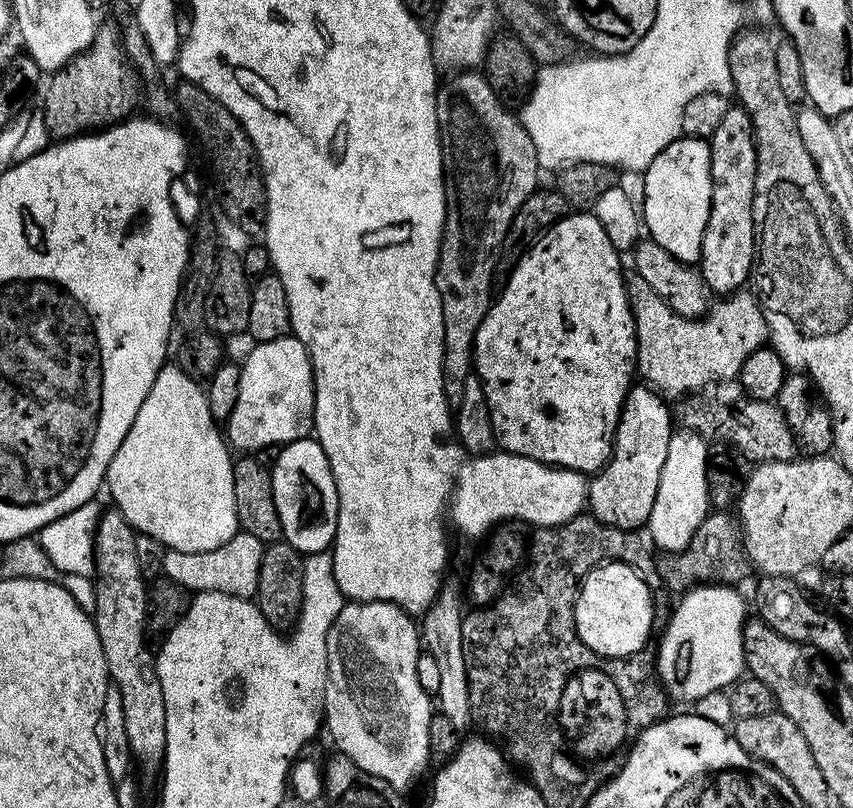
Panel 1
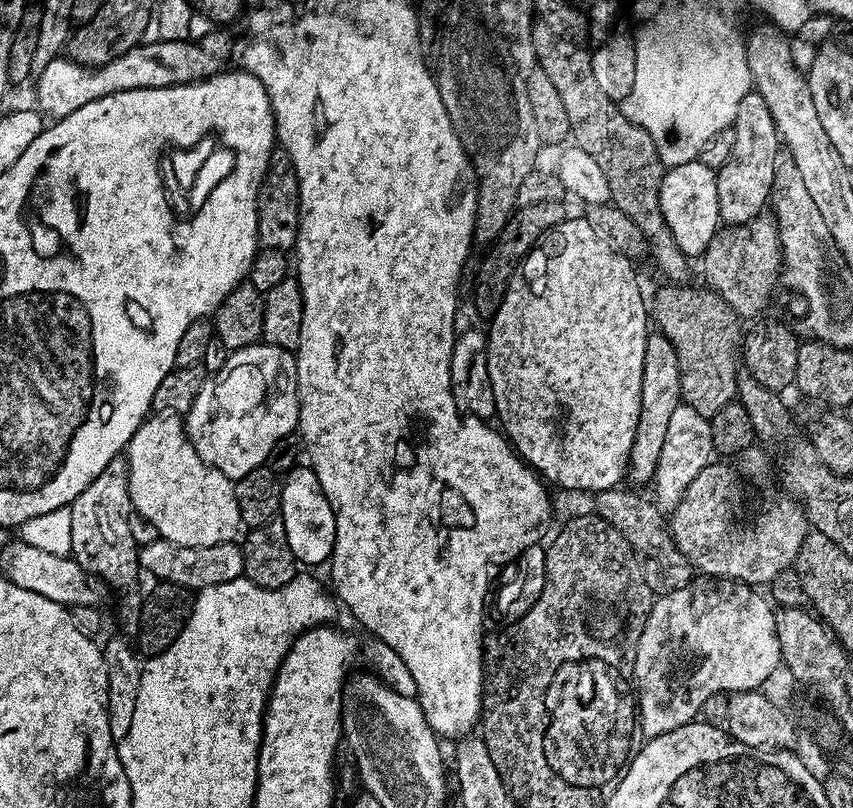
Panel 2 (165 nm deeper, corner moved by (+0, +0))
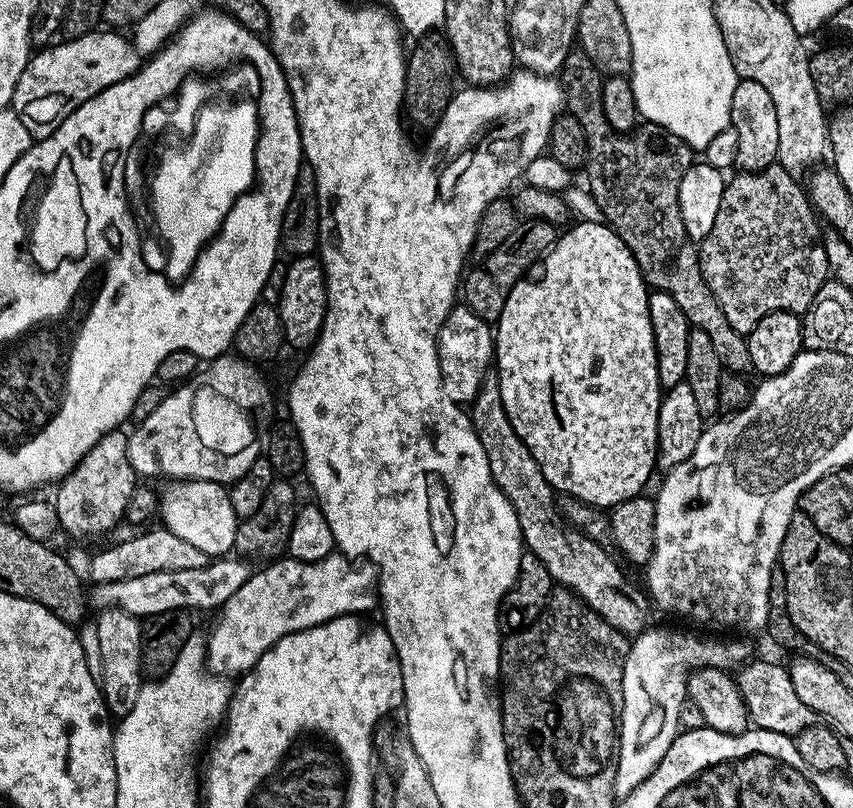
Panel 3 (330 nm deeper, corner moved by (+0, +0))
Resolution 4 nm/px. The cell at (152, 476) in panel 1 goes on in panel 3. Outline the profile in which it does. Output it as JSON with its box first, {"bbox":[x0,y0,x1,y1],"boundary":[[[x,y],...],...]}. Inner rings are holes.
{"bbox":[158,480,238,558],"boundary":[[[172,480],[159,493],[158,516],[163,527],[169,528],[178,538],[191,542],[209,558],[227,557],[236,546],[238,518],[230,506],[228,488],[209,480]]]}

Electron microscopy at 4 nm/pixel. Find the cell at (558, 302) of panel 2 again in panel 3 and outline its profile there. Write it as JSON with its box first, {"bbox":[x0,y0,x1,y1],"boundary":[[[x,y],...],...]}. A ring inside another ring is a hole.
{"bbox":[494,219,662,510],"boundary":[[[581,219],[569,232],[561,231],[556,243],[543,257],[539,268],[540,276],[533,275],[531,278],[520,280],[514,286],[514,290],[510,290],[510,298],[506,298],[506,306],[502,306],[500,319],[494,324],[494,375],[500,379],[502,406],[506,406],[506,418],[510,418],[514,434],[518,434],[518,438],[522,438],[530,454],[534,454],[546,482],[553,490],[578,498],[595,508],[611,510],[627,499],[641,495],[652,472],[657,471],[656,443],[662,389],[654,350],[654,330],[650,326],[650,289],[644,283],[644,275],[640,272],[638,262],[634,262],[622,238],[618,238],[616,231],[608,227],[607,223],[599,224]]]}

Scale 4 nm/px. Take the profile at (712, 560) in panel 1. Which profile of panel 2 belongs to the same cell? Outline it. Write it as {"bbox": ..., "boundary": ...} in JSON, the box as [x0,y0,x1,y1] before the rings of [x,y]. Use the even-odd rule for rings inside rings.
{"bbox":[594,486,694,597],"boundary":[[[617,486],[595,493],[594,500],[595,515],[610,522],[610,526],[614,526],[614,530],[618,530],[622,538],[626,538],[635,563],[644,571],[646,582],[657,597],[670,594],[693,579],[694,569],[672,540],[665,513],[649,497],[648,501],[644,496],[627,492],[624,486]]]}

